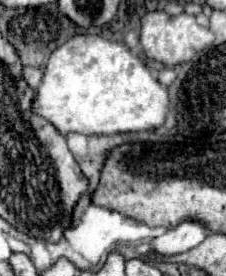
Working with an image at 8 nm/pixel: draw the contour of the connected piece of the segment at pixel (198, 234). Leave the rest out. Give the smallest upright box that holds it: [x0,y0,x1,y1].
[152,222,210,256]

